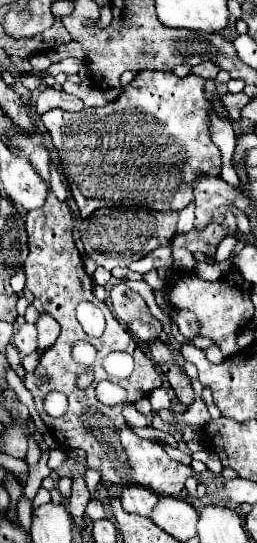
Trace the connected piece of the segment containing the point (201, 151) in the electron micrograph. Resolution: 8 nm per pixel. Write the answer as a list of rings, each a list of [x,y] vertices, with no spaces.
[[[149,70],[139,72],[125,92],[103,108],[85,108],[81,112],[55,108],[41,114],[41,122],[51,134],[59,156],[59,168],[69,182],[81,218],[87,218],[103,206],[143,206],[159,212],[179,212],[193,202],[191,178],[195,170],[207,170],[207,174],[221,172],[221,152],[207,134],[207,112],[209,102],[205,98],[205,80],[201,76],[189,74],[177,78],[173,72]]]

